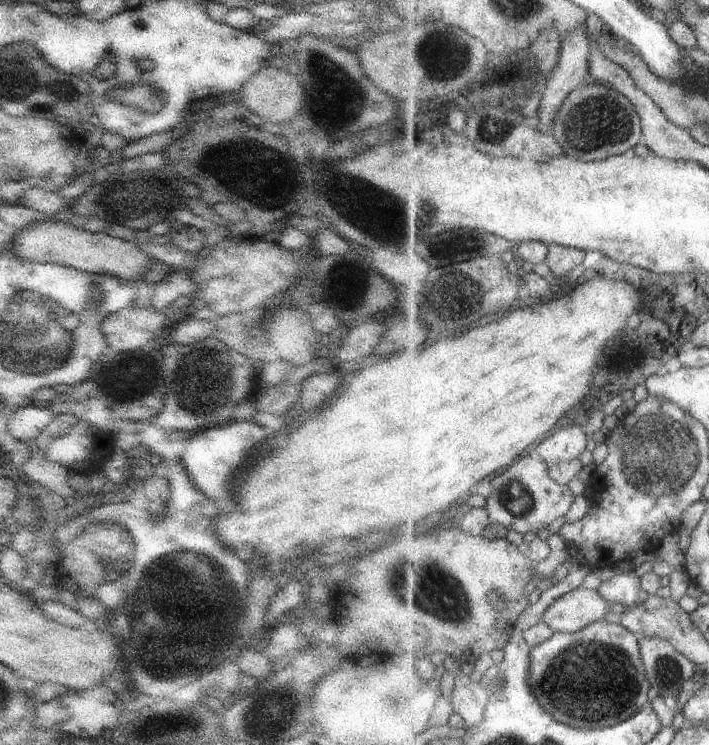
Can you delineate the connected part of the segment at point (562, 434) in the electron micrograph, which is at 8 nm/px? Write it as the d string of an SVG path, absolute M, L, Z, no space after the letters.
M569 426L563 430L557 430L547 440L541 440L537 444L537 457L543 459L550 467L554 464L578 459L587 448L587 436L581 426Z

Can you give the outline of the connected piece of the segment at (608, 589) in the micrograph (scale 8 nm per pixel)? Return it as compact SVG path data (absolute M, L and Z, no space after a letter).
M633 572L621 573L612 579L602 581L598 588L601 596L611 604L638 605L647 602L651 594L647 594L641 586L641 579Z

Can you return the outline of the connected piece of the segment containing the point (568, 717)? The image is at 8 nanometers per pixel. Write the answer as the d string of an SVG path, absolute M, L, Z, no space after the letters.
M601 619L575 634L556 632L549 640L534 646L530 654L532 687L543 708L551 712L555 720L563 720L575 728L610 727L637 715L652 700L642 661L641 637L621 623Z

